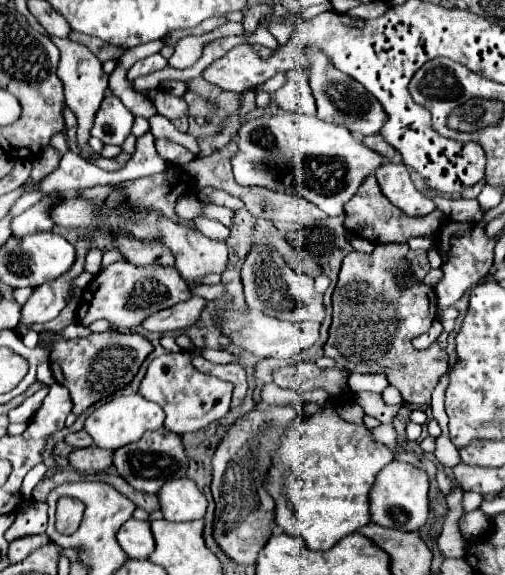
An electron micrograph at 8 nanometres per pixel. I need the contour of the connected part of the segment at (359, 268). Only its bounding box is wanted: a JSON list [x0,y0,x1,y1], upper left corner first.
[324,244,448,406]

